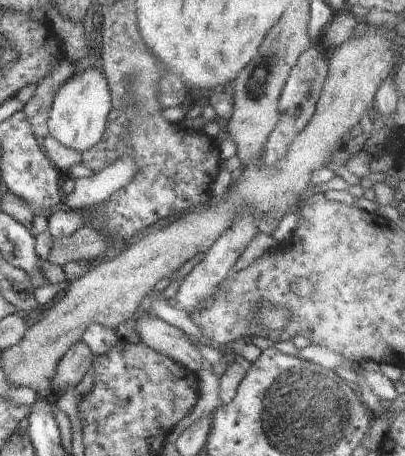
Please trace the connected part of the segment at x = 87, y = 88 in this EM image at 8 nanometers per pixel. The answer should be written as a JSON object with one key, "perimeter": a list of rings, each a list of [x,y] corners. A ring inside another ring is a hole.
{"perimeter":[[[85,70],[82,74],[74,75],[57,92],[52,103],[52,108],[48,119],[48,135],[55,139],[65,148],[71,148],[75,152],[83,153],[95,147],[103,137],[106,130],[108,115],[111,113],[112,103],[108,83],[105,81],[101,70]]]}

